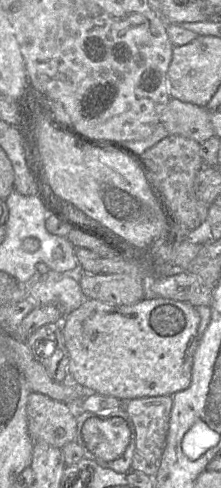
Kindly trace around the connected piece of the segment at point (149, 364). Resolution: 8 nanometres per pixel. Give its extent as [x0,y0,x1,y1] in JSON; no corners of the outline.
[61,296,199,403]

